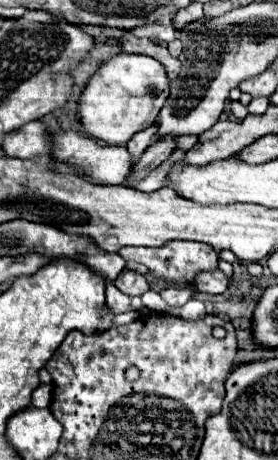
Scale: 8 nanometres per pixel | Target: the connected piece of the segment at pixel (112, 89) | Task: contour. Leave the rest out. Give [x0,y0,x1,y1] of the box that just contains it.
[78,53,170,145]

